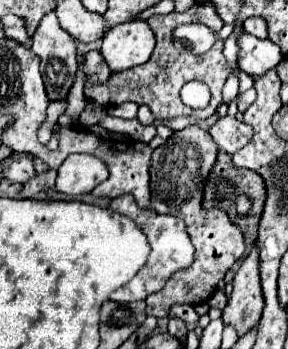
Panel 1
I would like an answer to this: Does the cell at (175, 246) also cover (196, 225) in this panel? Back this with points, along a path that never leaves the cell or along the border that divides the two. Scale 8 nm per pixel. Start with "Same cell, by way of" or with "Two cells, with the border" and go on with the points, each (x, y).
Two cells, with the border (165, 285), (177, 271), (189, 268), (193, 264), (195, 248), (187, 233), (187, 226), (182, 219), (172, 215), (161, 215), (155, 211)

